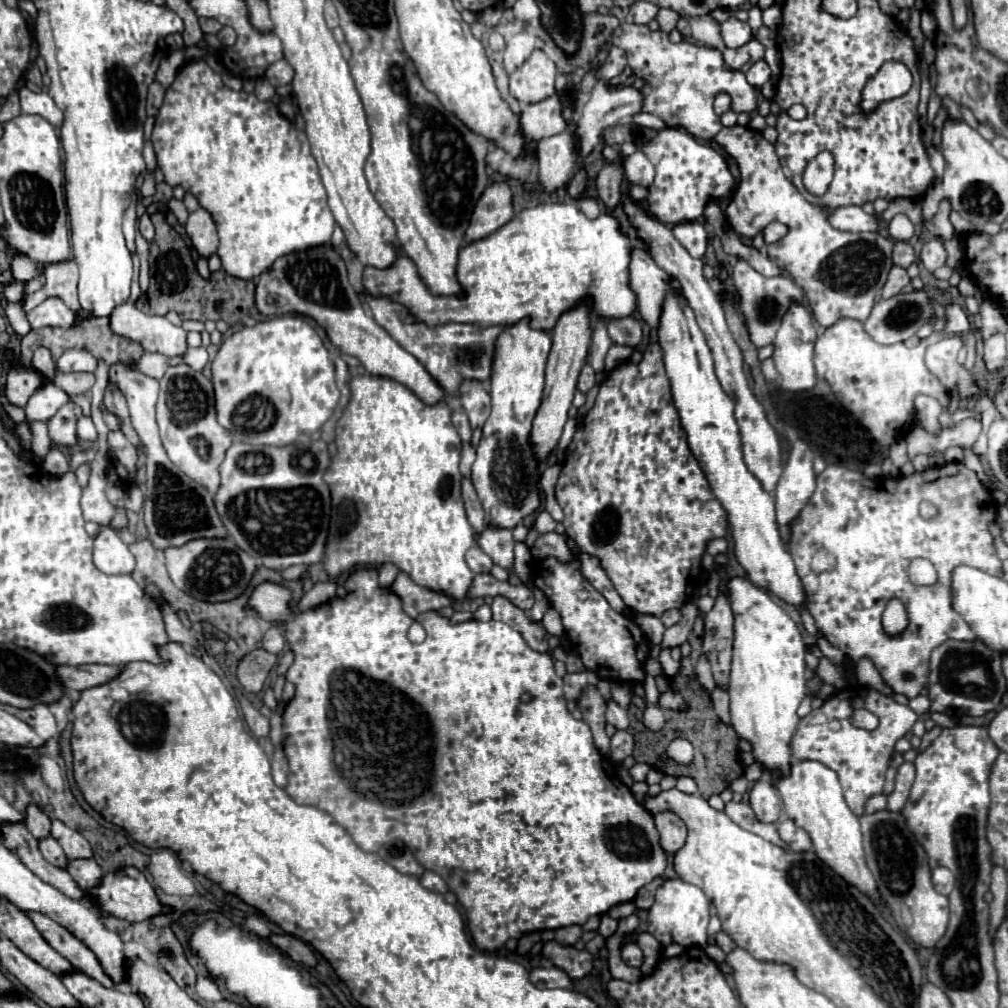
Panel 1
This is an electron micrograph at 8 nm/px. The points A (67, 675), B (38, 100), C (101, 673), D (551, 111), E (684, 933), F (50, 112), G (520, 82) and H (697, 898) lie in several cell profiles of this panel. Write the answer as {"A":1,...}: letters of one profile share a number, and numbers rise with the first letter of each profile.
{"A":1,"B":2,"C":1,"D":3,"E":4,"F":2,"G":5,"H":4}

